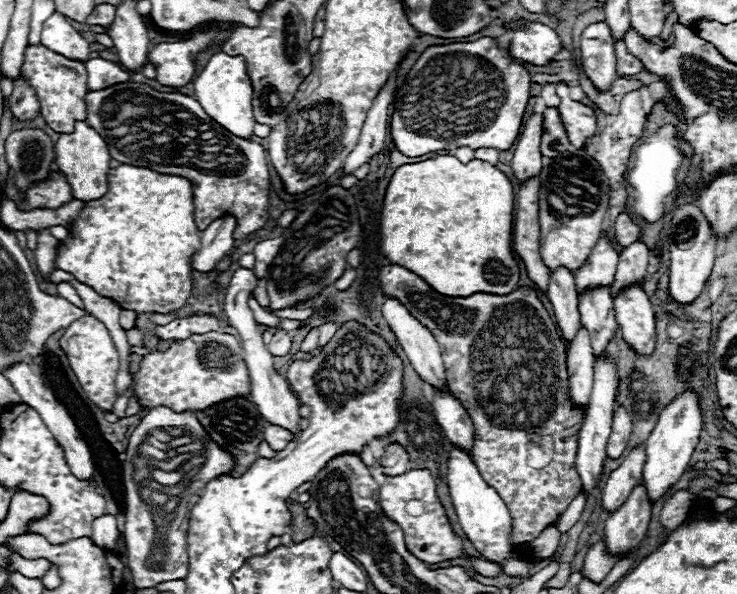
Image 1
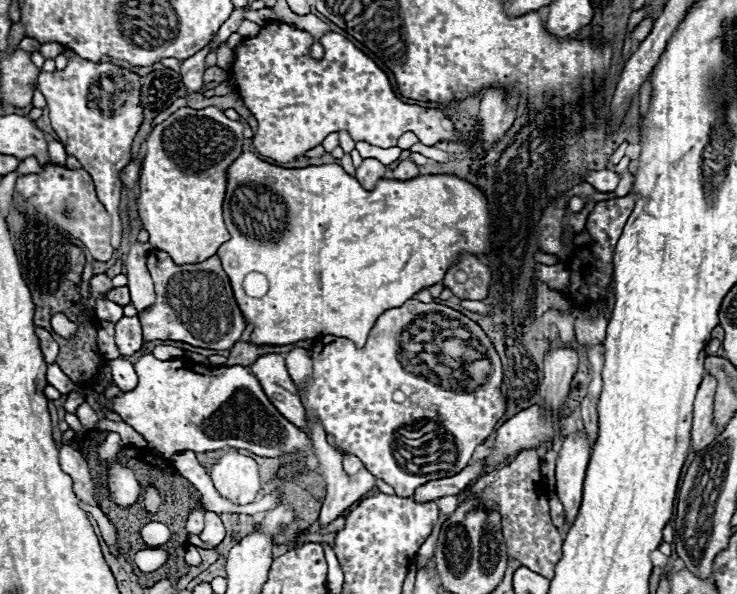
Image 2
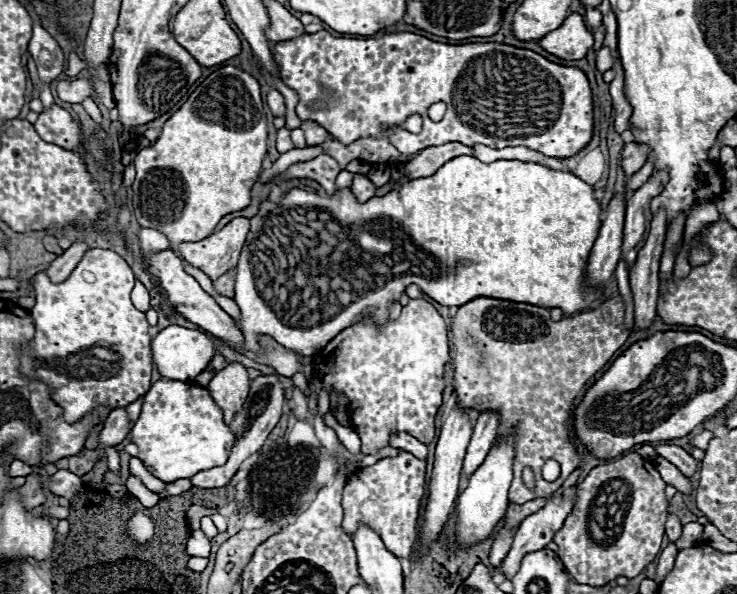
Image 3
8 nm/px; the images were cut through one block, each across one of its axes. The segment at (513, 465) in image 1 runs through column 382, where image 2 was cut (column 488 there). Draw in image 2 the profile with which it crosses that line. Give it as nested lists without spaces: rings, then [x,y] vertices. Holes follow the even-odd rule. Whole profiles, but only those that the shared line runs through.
[[[462,256],[444,276],[444,288],[460,300],[484,300],[488,296],[492,272],[476,256]]]

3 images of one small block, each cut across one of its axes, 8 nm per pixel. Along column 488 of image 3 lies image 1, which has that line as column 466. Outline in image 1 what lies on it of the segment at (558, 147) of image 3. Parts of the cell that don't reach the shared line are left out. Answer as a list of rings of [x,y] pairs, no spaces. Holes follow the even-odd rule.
[[[492,38],[430,46],[394,96],[390,132],[404,156],[468,146],[508,150],[522,126],[530,98],[530,74]]]

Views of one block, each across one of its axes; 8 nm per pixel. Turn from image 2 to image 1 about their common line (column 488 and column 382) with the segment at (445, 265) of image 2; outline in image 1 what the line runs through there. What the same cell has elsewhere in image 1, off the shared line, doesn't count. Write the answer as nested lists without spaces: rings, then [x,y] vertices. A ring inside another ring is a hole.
[[[436,156],[424,162],[416,162],[416,164],[404,164],[402,168],[398,168],[398,172],[394,172],[388,190],[386,190],[386,200],[384,200],[384,208],[382,208],[382,230],[380,230],[380,238],[382,238],[382,252],[386,254],[386,258],[392,264],[398,264],[418,276],[422,276],[436,292],[444,294],[444,296],[472,296],[476,292],[486,292],[486,294],[510,294],[518,288],[518,280],[520,280],[520,266],[514,260],[512,254],[512,220],[514,220],[514,188],[510,184],[510,180],[506,178],[504,172],[500,172],[496,166],[484,162],[484,160],[470,160],[468,164],[462,164],[456,156]]]

